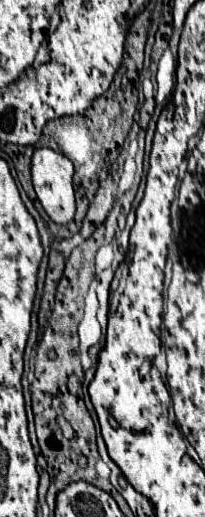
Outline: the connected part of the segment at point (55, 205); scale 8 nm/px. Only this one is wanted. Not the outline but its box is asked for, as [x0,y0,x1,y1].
[33,149,75,225]

